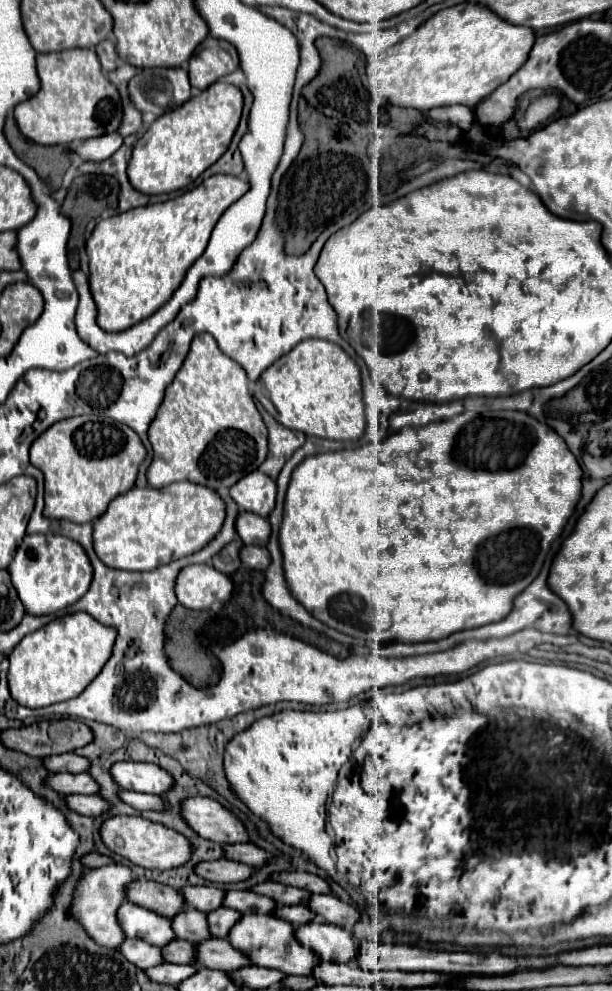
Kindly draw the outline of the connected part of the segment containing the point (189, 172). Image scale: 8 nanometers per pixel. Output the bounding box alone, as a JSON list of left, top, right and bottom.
[127,83,243,195]

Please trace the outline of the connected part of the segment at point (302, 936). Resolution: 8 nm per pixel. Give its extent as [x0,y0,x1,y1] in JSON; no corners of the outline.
[293,921,357,963]

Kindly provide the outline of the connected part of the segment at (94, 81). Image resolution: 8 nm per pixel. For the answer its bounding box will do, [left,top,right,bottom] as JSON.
[13,49,121,145]

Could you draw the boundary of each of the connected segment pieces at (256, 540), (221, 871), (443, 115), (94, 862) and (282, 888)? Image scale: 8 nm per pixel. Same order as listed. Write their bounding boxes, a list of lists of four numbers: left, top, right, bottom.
[[235,511,269,545],[193,859,253,883],[427,105,473,129],[81,853,113,867],[251,881,309,905]]

